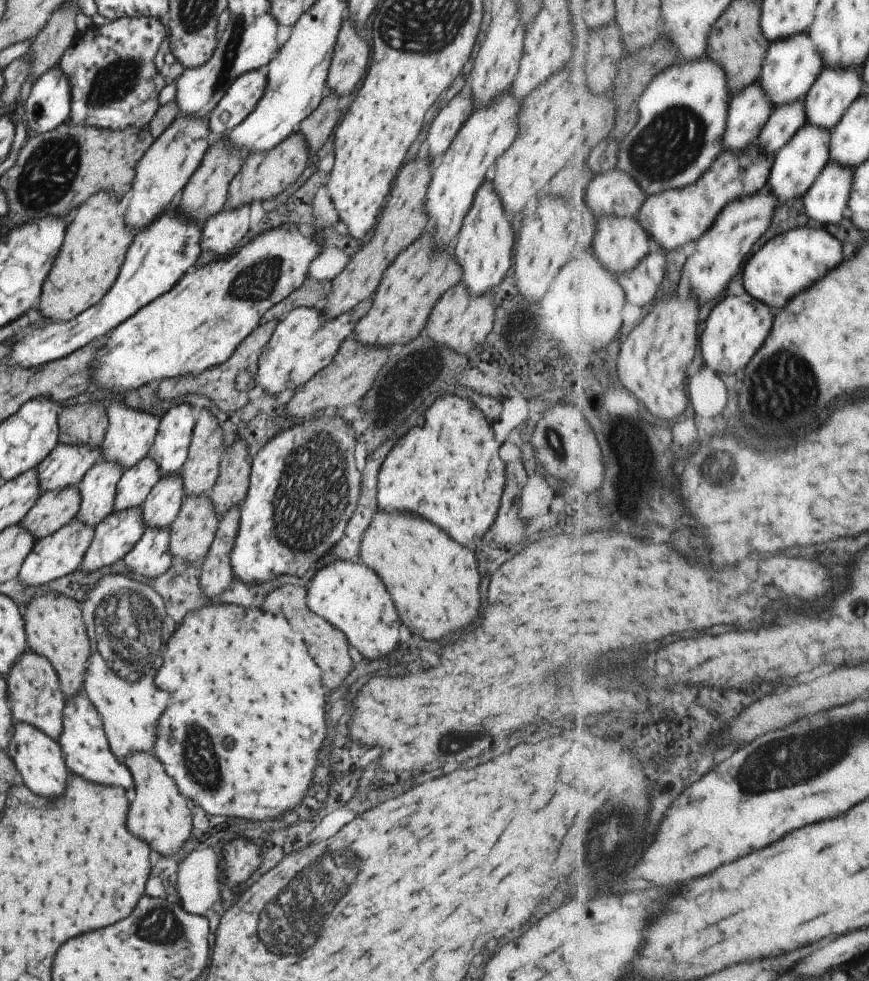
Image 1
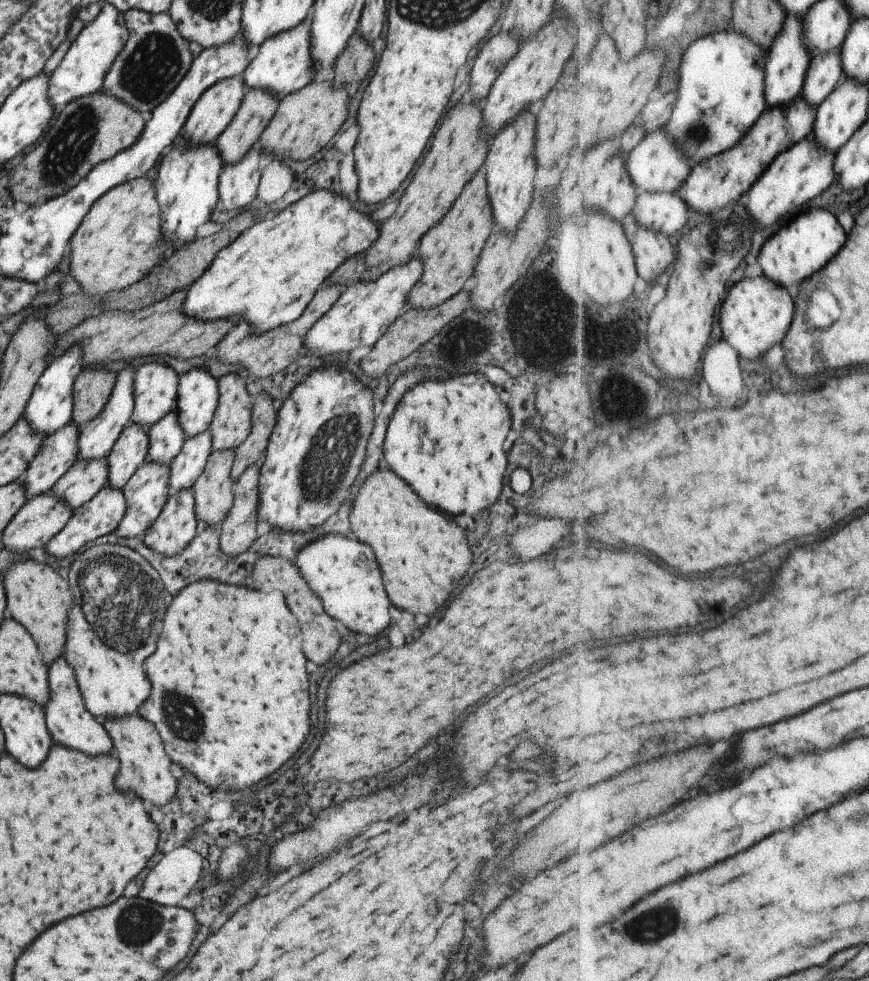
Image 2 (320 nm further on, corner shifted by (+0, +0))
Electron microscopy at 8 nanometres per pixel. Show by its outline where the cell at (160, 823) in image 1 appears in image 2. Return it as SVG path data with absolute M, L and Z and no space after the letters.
M137 714L113 717L101 720L101 723L113 742L119 760L115 788L119 788L121 792L133 790L143 802L155 804L159 808L161 804L166 806L166 802L174 796L176 780L170 770L171 760L164 751L155 727Z

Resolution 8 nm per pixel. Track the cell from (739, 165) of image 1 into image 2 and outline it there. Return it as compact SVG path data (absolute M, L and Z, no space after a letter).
M803 94L795 97L791 104L769 108L762 117L754 124L753 128L733 149L717 156L708 158L693 166L690 176L678 190L679 194L689 203L691 210L695 212L717 212L725 208L727 204L735 204L745 192L749 192L752 186L770 168L772 162L783 152L789 150L793 145L812 136L818 109L806 101Z

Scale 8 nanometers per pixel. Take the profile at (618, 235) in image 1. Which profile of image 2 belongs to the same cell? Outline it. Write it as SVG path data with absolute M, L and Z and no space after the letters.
M677 191L642 193L632 213L645 229L665 233L679 232L689 222L689 203Z

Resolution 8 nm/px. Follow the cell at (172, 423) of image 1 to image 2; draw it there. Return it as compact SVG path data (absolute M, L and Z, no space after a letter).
M202 367L178 376L176 415L186 438L208 428L217 406L217 379Z

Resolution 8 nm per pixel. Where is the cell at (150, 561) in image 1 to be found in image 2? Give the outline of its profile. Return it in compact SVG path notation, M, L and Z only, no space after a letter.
M192 490L171 491L161 512L143 534L142 541L154 553L170 557L191 542L198 525Z

